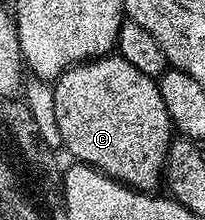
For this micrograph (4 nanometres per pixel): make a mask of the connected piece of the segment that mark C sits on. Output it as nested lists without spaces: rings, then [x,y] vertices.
[[[99,56],[95,60],[87,60],[65,69],[65,73],[58,76],[53,84],[53,101],[61,143],[64,151],[69,151],[76,163],[89,164],[104,176],[110,176],[139,192],[152,193],[162,187],[165,155],[169,143],[175,139],[175,129],[154,77],[135,70],[135,66],[131,66],[131,62],[127,62],[122,56]]]

